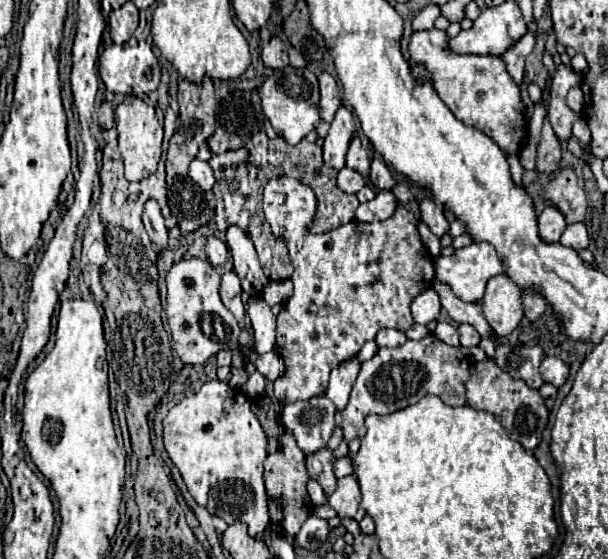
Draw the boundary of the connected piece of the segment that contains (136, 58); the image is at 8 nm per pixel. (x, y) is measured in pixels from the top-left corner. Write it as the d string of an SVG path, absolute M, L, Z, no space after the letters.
M132 37L124 45L108 45L100 55L98 73L108 91L122 93L122 95L136 93L138 97L142 97L142 95L154 91L160 83L160 67L158 67L158 59L152 53L152 47L146 41L136 39L136 37Z

